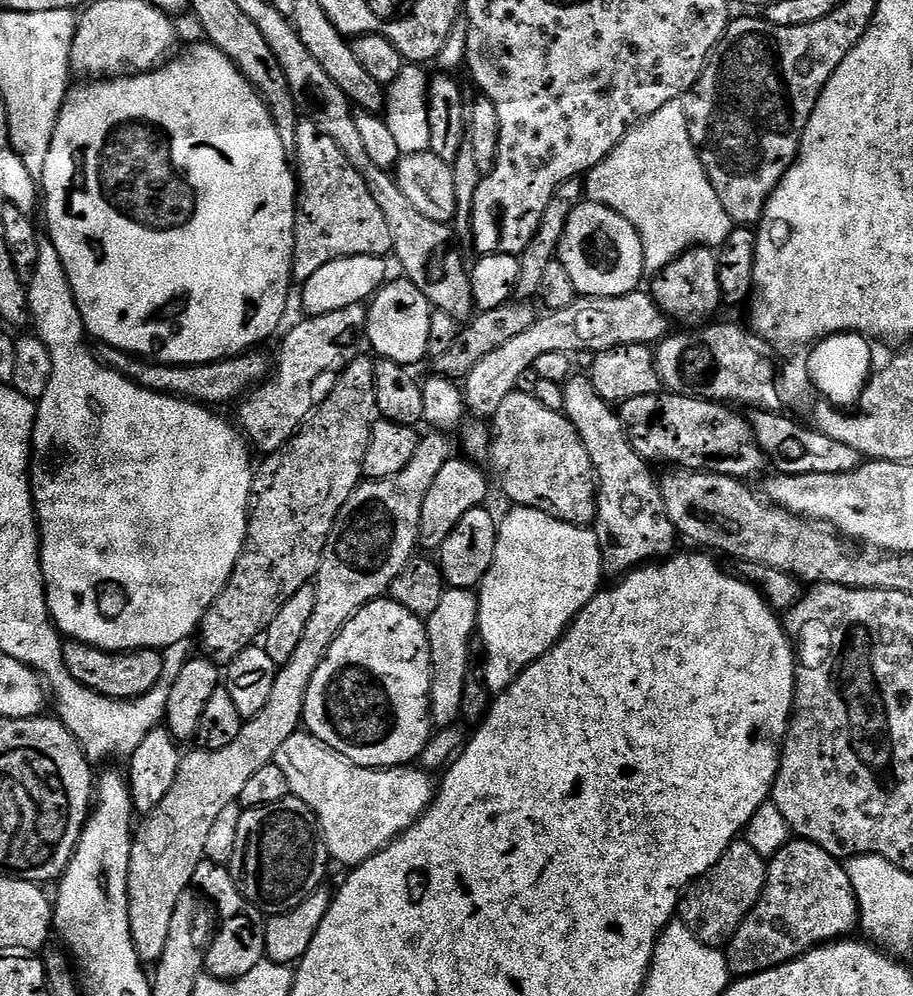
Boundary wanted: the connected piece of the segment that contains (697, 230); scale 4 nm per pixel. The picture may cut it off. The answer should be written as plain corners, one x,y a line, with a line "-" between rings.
683,99
666,102
662,110
654,110
650,118
640,121
630,129
610,150
610,154
598,166
594,166
583,177
585,197
593,204
601,204
626,218
634,230
638,230
644,247
645,273
655,274
662,271
674,258
696,245
719,249
733,230
732,220
726,214
718,194
702,166
690,130
686,122

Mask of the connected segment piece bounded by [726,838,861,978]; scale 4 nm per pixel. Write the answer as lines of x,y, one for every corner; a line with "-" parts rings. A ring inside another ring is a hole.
793,838
786,846
782,846
782,850
778,850
778,854
771,856
767,866
766,886
754,910
745,918
742,926
738,926
738,930
726,945
728,971
736,978
753,976
782,966
805,956
811,948
851,937
855,933
852,931
861,927
858,898
854,894
854,886
850,886
847,867
836,857
826,854
822,846
809,840

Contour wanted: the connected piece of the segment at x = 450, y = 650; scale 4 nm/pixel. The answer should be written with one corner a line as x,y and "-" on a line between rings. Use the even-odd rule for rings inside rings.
448,588
442,594
442,602
434,609
434,614
426,617
430,658
432,659
432,685
430,702
432,703
432,723
437,729
450,728
461,719
462,694
466,691
466,682
470,678
468,667
472,664
471,640
478,632
480,622
480,601
477,593
471,588

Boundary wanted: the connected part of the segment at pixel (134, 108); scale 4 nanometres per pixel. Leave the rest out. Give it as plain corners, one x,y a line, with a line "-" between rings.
207,42
196,44
185,56
169,59
159,70
125,74
115,78
96,78
91,82
76,82
64,95
64,105
58,114
56,129
50,142
50,154
46,157
46,170
42,177
42,213
48,219
47,239
58,250
58,258
62,258
62,266
66,266
66,278
70,282
70,290
78,302
78,310
84,319
87,335
100,344
109,344
130,352
140,358
151,358
161,364
209,364
215,360
225,360
228,356
239,356
240,353
255,349
263,340
268,340
276,331
281,331
280,323
284,320
284,311
288,308
288,291
294,287
292,279
292,259
296,243
296,209
298,207
298,176
290,163
289,149
284,147
278,126
274,126
274,118
264,105
264,100
256,92
256,88
246,77
222,54

